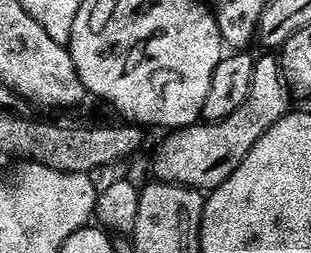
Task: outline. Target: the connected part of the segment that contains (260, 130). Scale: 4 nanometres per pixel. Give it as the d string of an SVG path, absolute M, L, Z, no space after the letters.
M266 53L254 64L254 80L252 89L248 93L248 101L219 123L199 122L193 127L175 130L162 145L162 149L154 157L154 171L159 180L164 183L181 183L183 187L193 187L203 193L212 193L252 153L256 141L272 129L272 125L279 123L286 115L291 114L292 96L290 88L286 86L286 78L282 76L282 65L273 54Z

